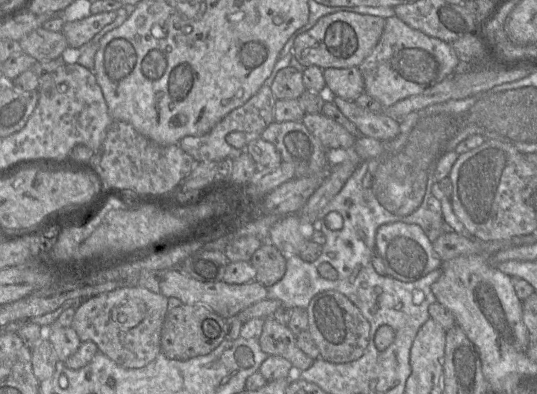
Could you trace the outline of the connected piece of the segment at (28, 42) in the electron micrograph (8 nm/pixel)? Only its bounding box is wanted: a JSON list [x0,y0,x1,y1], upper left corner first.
[20,27,69,61]

